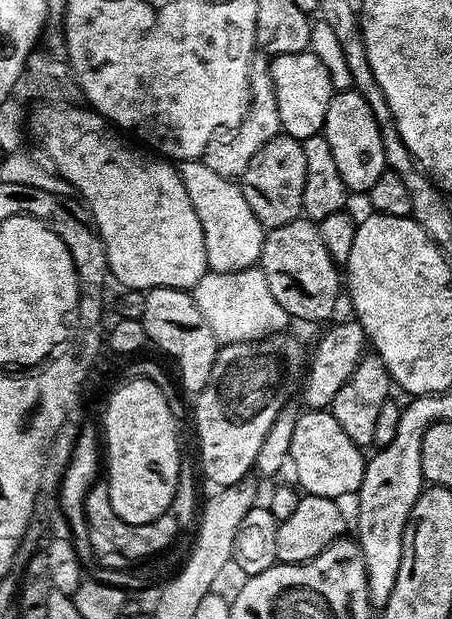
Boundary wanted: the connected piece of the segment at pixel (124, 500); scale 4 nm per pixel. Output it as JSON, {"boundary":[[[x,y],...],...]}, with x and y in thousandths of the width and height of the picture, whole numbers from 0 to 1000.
{"boundary":[[[299,609],[285,612],[285,619],[270,620],[239,645],[239,659],[230,664],[230,690],[226,683],[226,709],[235,717],[235,767],[239,761],[235,779],[239,782],[239,795],[243,796],[243,816],[252,822],[252,829],[261,829],[261,835],[270,835],[270,842],[279,842],[288,848],[314,848],[316,845],[341,842],[341,835],[365,830],[378,821],[381,805],[389,800],[389,785],[396,777],[403,730],[398,730],[398,709],[389,704],[394,679],[376,667],[376,654],[367,654],[367,641],[358,641],[350,622],[341,622],[321,612]]]}

